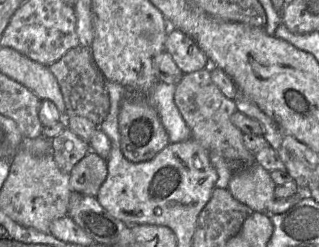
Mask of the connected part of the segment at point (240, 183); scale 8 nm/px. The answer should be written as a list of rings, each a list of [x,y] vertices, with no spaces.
[[[253,163],[233,174],[228,190],[239,202],[254,211],[266,212],[274,194],[276,184],[270,172],[258,163]]]

